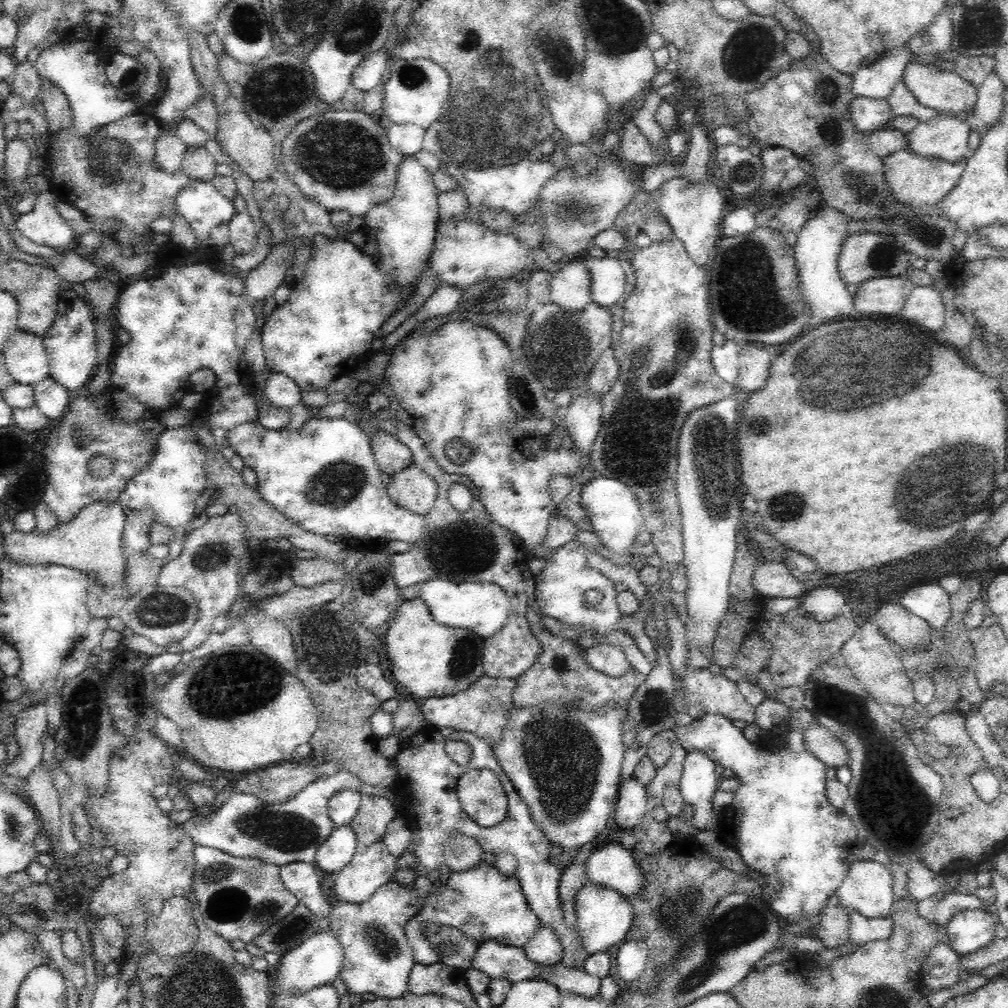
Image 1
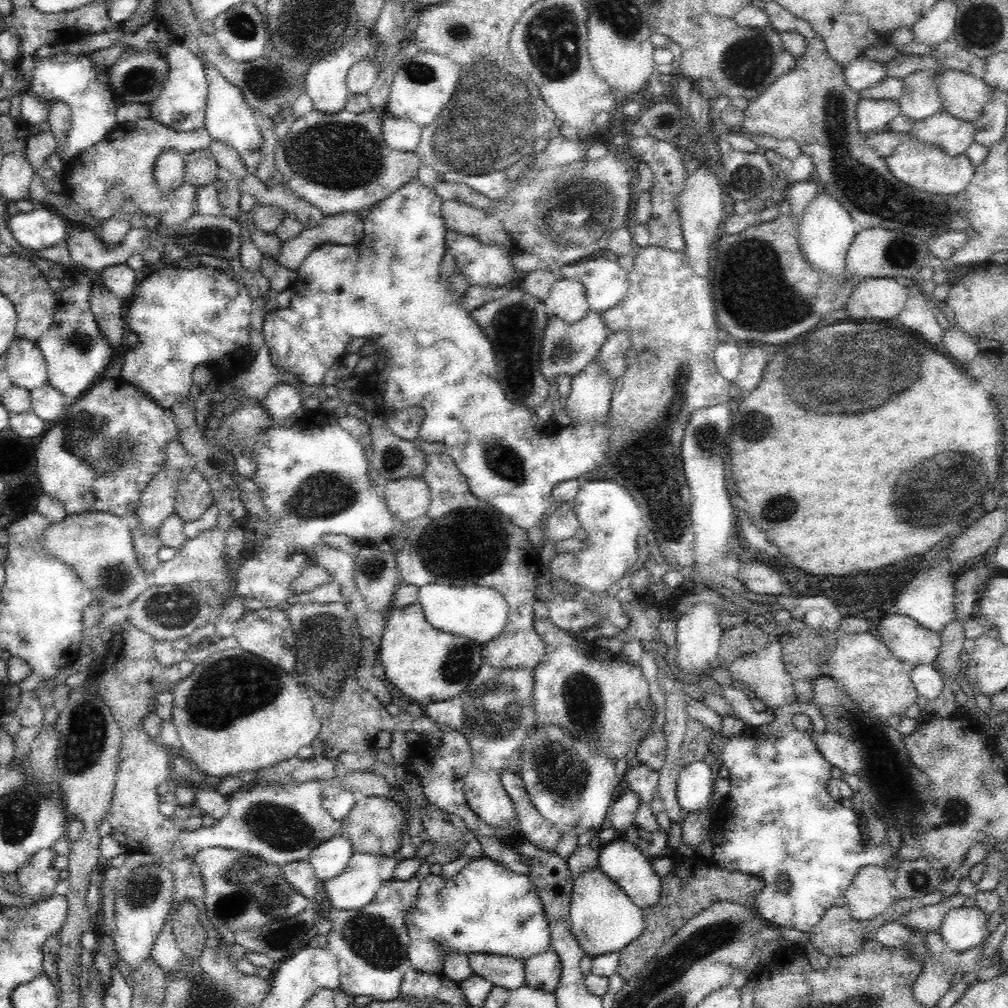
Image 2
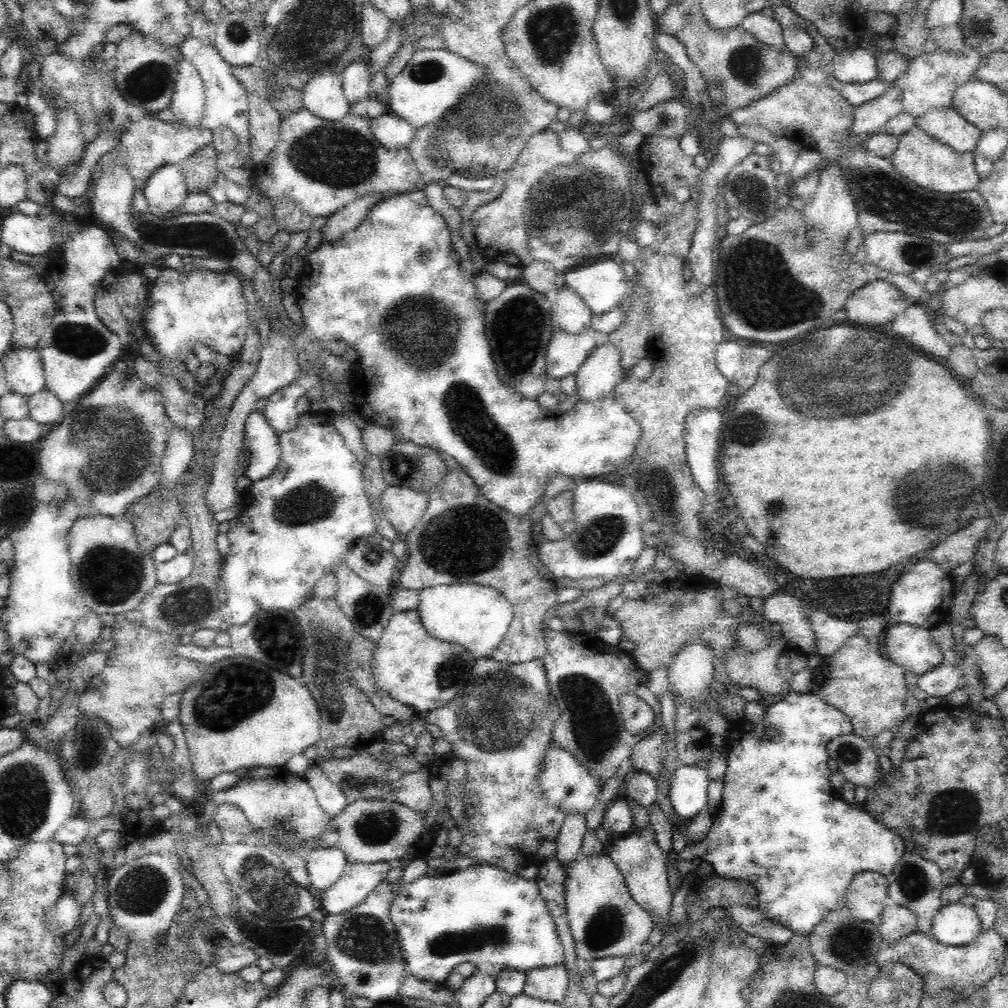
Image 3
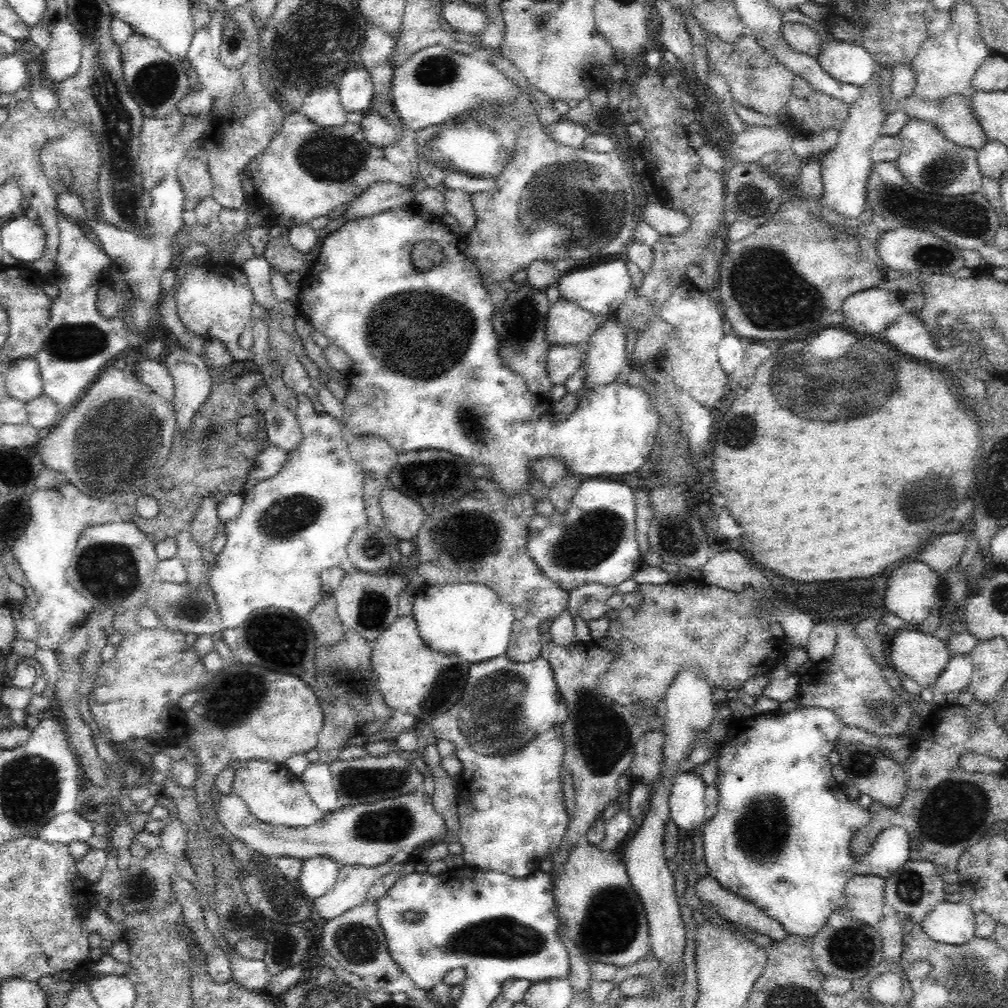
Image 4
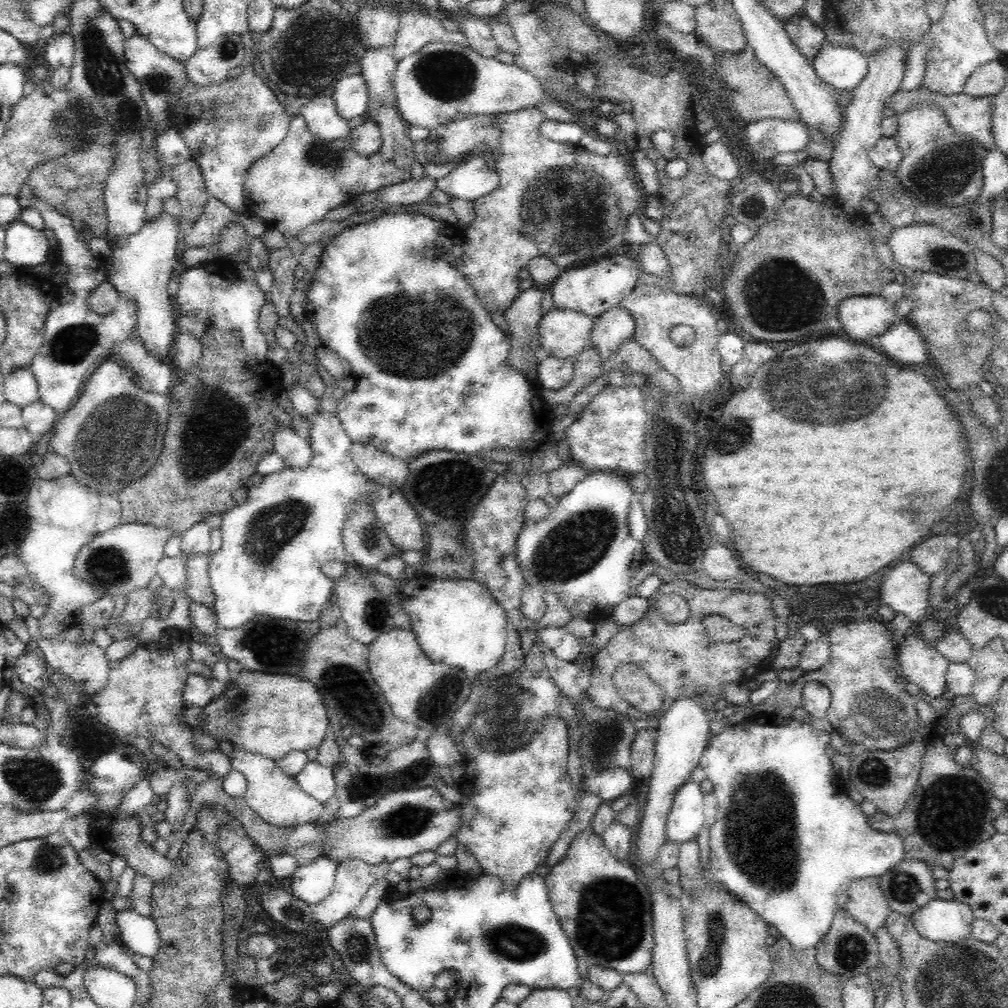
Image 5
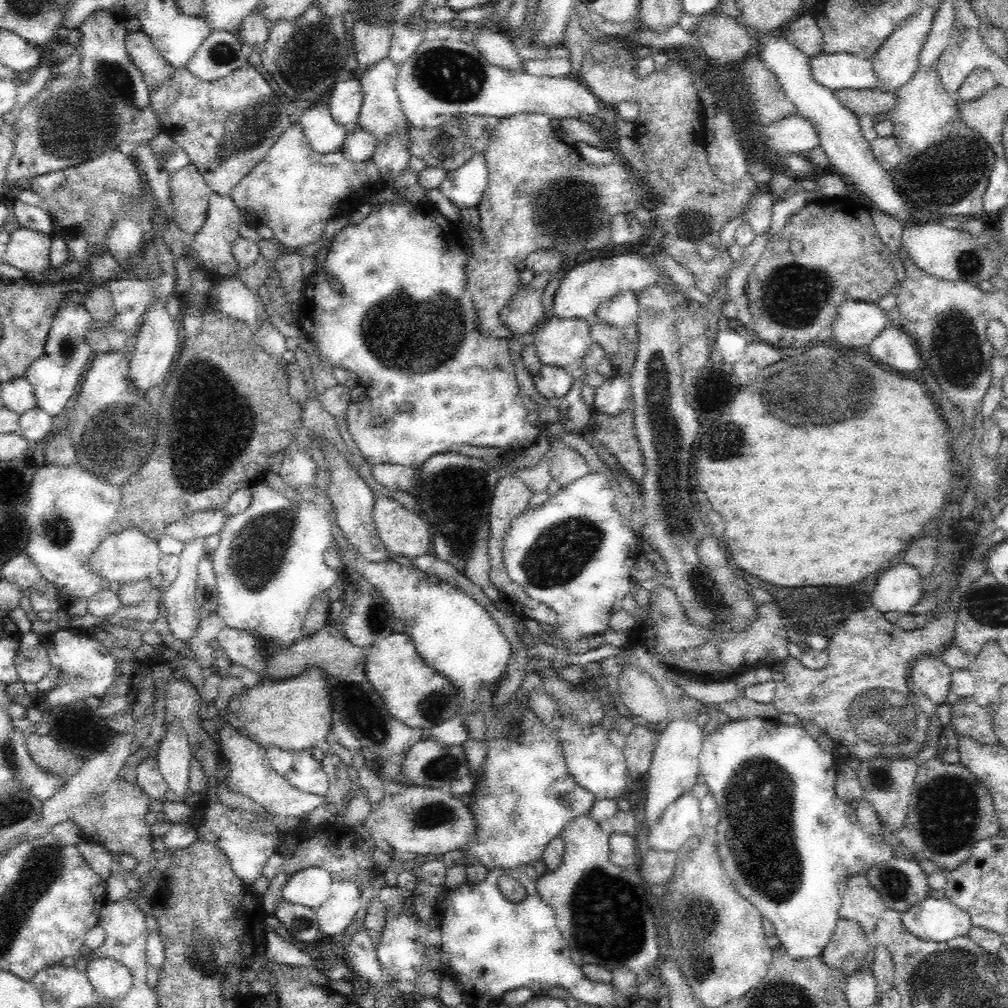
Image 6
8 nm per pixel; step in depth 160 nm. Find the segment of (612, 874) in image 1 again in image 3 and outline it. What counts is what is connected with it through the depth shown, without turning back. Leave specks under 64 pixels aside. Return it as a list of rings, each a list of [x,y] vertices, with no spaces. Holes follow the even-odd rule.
[[[648,824],[644,830],[634,829],[626,838],[620,838],[616,844],[612,843],[609,855],[623,874],[632,900],[650,913],[654,924],[660,926],[662,921],[668,920],[676,889],[670,887],[666,865],[667,852],[658,846],[652,825]]]

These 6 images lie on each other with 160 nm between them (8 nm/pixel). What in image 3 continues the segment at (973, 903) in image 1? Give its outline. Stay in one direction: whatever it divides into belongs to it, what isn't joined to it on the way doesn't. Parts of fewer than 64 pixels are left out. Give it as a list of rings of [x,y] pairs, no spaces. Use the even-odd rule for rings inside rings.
[[[885,905],[878,924],[884,943],[896,944],[902,937],[917,932],[918,917],[914,911],[898,906]]]

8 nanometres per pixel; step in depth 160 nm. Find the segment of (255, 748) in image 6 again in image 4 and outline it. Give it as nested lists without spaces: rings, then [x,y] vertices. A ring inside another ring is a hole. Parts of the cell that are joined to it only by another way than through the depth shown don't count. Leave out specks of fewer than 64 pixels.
[[[260,759],[240,762],[239,768],[235,770],[231,793],[240,796],[249,806],[250,812],[268,824],[307,827],[323,817],[323,812],[307,793],[301,778],[292,774],[285,763]]]

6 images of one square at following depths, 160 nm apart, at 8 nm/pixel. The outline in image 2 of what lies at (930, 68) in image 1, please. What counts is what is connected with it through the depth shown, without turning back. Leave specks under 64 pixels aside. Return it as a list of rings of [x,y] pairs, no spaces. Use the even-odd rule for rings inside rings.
[[[955,70],[940,75],[937,87],[943,109],[955,118],[973,123],[984,114],[994,91],[983,79]]]

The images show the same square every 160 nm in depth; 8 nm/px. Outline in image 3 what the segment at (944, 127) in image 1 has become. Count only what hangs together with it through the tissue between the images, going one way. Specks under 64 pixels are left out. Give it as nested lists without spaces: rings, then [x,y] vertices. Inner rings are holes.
[[[934,106],[923,116],[915,118],[915,126],[932,138],[937,138],[941,143],[952,147],[956,152],[974,151],[983,133],[975,125],[968,123],[953,106]]]

